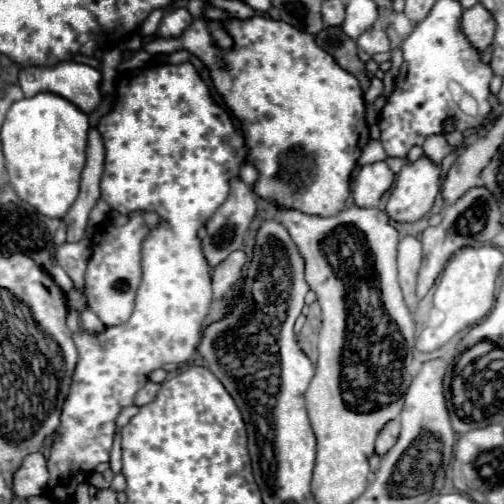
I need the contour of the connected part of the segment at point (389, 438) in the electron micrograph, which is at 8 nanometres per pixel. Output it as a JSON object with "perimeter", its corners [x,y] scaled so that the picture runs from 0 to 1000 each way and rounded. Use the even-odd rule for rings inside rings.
{"perimeter":[[[776,833],[772,841],[764,841],[764,849],[756,853],[752,869],[748,869],[748,881],[744,881],[744,901],[752,905],[764,905],[788,877],[792,869],[792,857],[796,857],[796,841],[792,833]]]}

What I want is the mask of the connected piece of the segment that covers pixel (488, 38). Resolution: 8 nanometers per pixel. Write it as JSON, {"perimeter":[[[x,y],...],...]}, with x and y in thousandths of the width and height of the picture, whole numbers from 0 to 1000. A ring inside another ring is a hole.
{"perimeter":[[[946,4],[938,16],[919,20],[915,56],[950,103],[958,103],[978,83],[982,52],[986,52],[986,44],[982,44],[978,28],[958,8]]]}

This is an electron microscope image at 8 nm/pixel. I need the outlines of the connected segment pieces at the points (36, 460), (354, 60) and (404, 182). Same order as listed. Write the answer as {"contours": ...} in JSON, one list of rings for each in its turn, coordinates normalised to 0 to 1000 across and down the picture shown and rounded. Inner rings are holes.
{"contours":[[[[85,897],[58,901],[46,913],[46,925],[30,937],[26,948],[26,972],[38,988],[77,984],[93,976],[97,956],[97,933],[93,933],[93,909]]],[[[645,52],[629,67],[629,87],[641,99],[649,99],[669,119],[669,127],[677,135],[685,135],[688,143],[708,151],[720,179],[732,175],[732,155],[728,155],[728,143],[724,143],[724,127],[708,111],[708,87],[704,87],[704,79],[685,71],[677,52]]],[[[843,310],[827,321],[808,321],[788,345],[784,373],[772,389],[764,421],[780,440],[827,440],[839,433],[871,385],[875,333]]]]}

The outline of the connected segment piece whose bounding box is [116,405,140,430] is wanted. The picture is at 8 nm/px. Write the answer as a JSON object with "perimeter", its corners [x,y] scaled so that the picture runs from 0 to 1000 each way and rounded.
{"perimeter":[[[262,804],[248,808],[236,821],[230,833],[232,853],[242,851],[248,845],[250,835],[256,835],[264,825],[268,825],[278,815],[278,808]]]}

